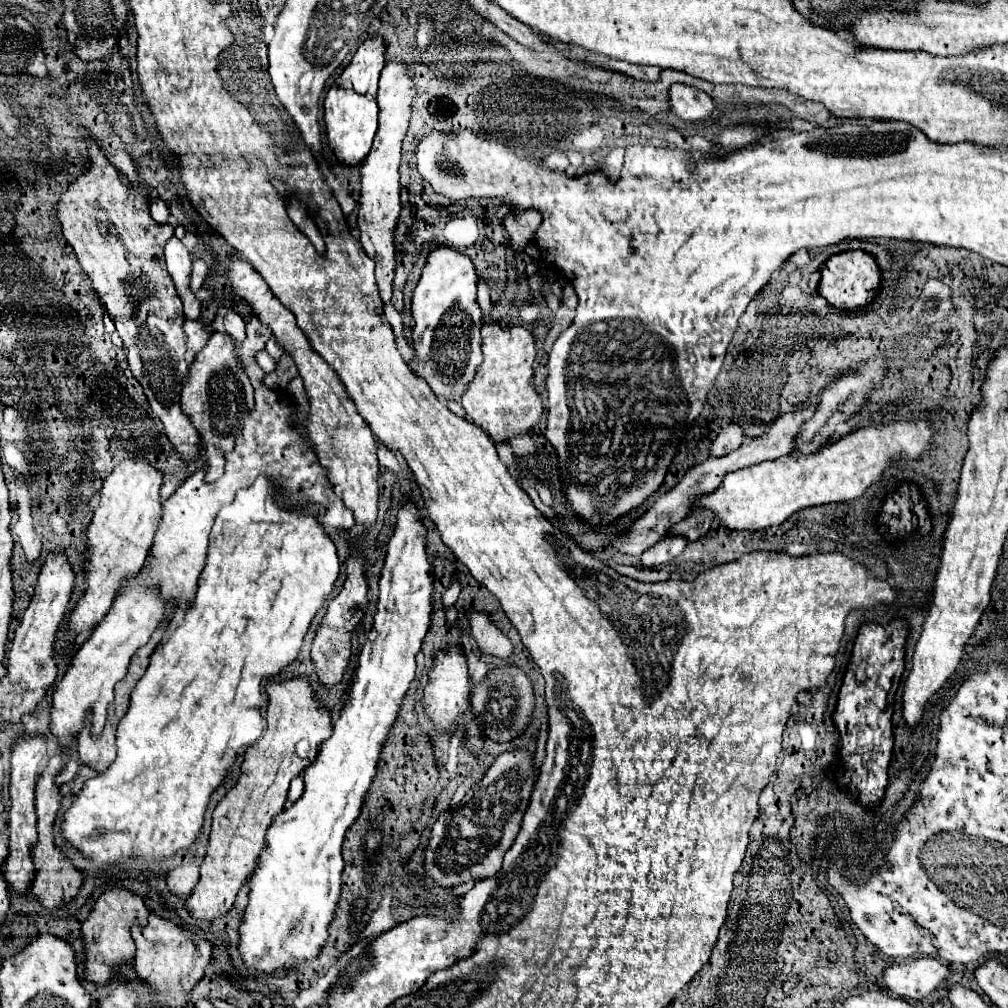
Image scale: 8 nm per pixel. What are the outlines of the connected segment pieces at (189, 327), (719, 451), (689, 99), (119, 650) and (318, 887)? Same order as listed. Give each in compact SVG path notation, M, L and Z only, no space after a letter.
M191 319L185 321L183 329L185 329L185 335L187 335L189 357L195 355L205 345L205 339L209 339L209 333L213 333L213 329L209 325L203 325L201 321L191 321Z
M725 421L721 425L721 431L719 431L713 447L711 447L711 455L721 457L721 455L727 455L727 453L735 451L741 445L741 439L743 439L741 425L735 423L735 421Z
M673 85L669 89L669 95L671 95L673 111L681 119L691 121L691 123L705 119L715 109L713 99L707 93L693 89L693 87L687 87L687 85Z
M251 317L247 323L247 337L243 343L237 343L237 355L241 355L251 385L255 389L255 409L249 415L249 421L241 429L241 435L235 441L235 449L227 453L225 475L213 485L203 483L203 469L197 469L185 483L165 501L163 517L151 547L151 567L147 573L133 577L133 581L125 583L123 593L115 599L113 607L107 611L105 619L97 625L91 637L83 643L83 647L75 653L69 671L59 681L53 691L51 705L51 731L63 745L71 745L73 735L77 735L85 723L87 711L93 711L93 733L99 735L105 727L105 715L109 703L115 699L115 683L127 675L129 661L139 647L143 647L159 621L163 619L163 607L167 599L175 599L177 603L193 601L193 593L197 589L197 579L203 569L203 559L209 547L209 533L219 509L235 499L239 489L253 485L259 473L265 473L275 483L281 505L307 505L319 503L327 507L327 513L319 519L335 529L353 529L355 519L353 511L343 505L343 501L333 493L329 479L325 477L325 469L321 469L313 447L307 439L299 437L293 431L293 423L289 415L293 413L293 399L267 389L261 379L263 371L255 365L253 355L265 349L267 339L271 337L265 325L257 323L257 317Z
M407 503L397 515L395 533L387 543L387 557L379 579L379 603L375 621L359 653L359 667L355 673L355 683L351 687L351 701L341 711L341 717L333 727L333 735L319 745L315 761L305 769L305 791L301 799L295 801L287 811L279 813L267 829L267 847L263 849L257 871L253 873L253 879L249 883L249 903L239 927L239 953L243 961L255 969L275 971L285 965L295 965L297 961L313 959L327 939L327 927L333 919L341 893L341 871L345 865L341 857L343 837L361 813L363 799L377 773L381 749L393 729L393 723L397 721L409 685L415 679L415 655L421 649L423 637L429 629L429 617L433 613L433 581L429 577L431 565L425 553L425 535L427 529L419 519L419 511L411 503Z

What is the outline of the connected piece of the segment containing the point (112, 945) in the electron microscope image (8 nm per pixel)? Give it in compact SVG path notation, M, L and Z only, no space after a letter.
M111 887L103 891L103 895L95 901L93 911L85 919L81 933L85 939L85 955L87 955L87 979L95 985L107 983L115 977L119 965L127 963L135 955L135 941L131 937L131 927L135 921L145 923L149 909L145 907L143 897L137 897L133 891L123 887Z

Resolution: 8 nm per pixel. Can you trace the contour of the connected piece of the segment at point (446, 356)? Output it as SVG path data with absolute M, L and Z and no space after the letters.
M437 245L423 269L423 275L413 293L413 347L417 359L411 361L413 371L423 377L435 395L459 399L465 391L465 383L473 379L477 365L481 363L481 309L475 301L477 275L469 255Z

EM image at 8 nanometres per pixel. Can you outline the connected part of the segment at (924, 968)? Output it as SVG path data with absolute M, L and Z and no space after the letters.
M921 957L905 965L893 965L885 969L883 979L889 991L893 991L895 995L921 1001L939 985L943 985L949 975L951 971L941 961L933 957Z

